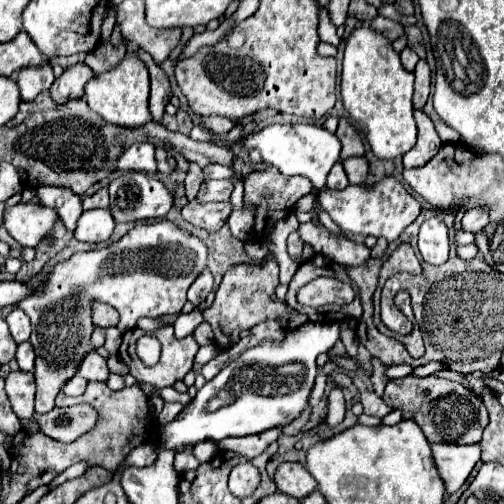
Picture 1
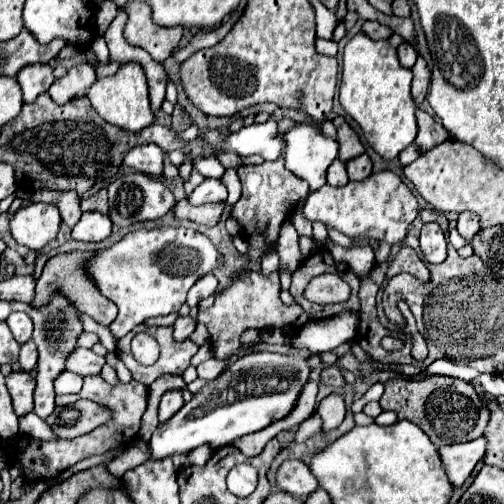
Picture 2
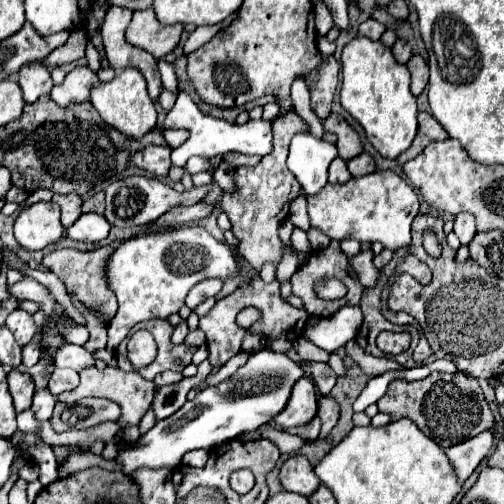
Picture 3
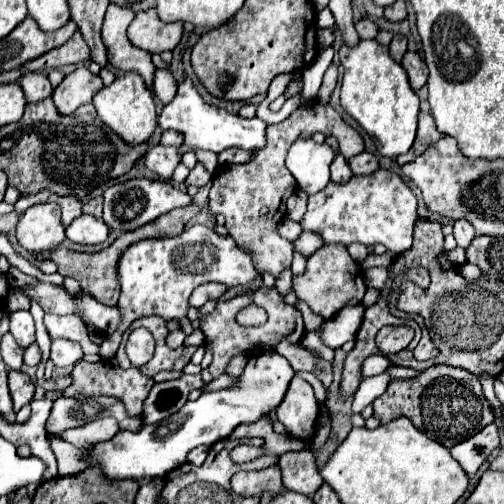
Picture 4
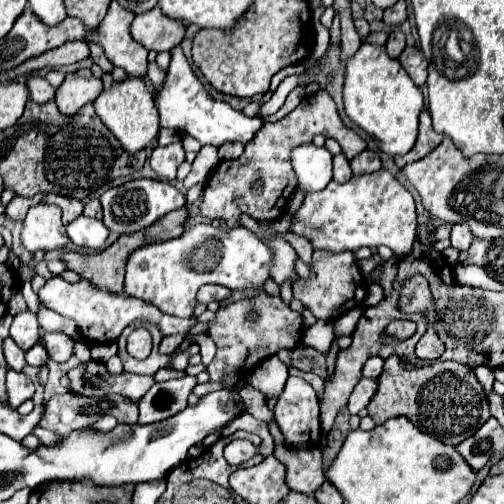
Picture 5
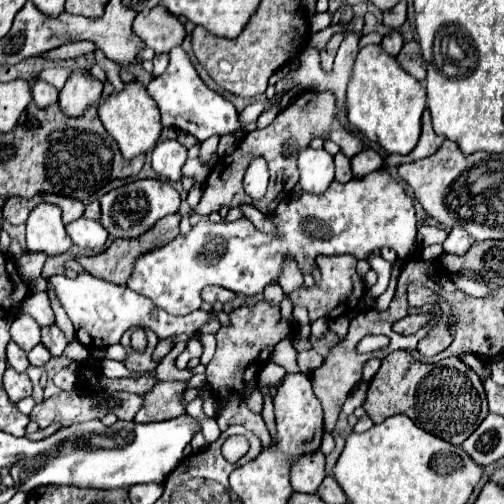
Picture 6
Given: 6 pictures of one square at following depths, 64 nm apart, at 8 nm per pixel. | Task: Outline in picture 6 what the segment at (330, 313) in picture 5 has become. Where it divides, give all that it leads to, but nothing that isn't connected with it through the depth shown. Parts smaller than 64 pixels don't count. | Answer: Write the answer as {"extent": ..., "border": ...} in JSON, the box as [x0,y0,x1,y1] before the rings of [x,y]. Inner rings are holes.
{"extent":[290,254,366,320],"border":[[[342,254],[342,256],[316,256],[316,266],[322,274],[320,282],[314,286],[300,286],[296,292],[290,294],[292,304],[300,304],[308,310],[310,320],[318,320],[318,318],[336,318],[340,314],[344,314],[346,310],[354,310],[360,302],[360,298],[366,292],[366,284],[364,280],[358,276],[356,272],[356,258]]]}

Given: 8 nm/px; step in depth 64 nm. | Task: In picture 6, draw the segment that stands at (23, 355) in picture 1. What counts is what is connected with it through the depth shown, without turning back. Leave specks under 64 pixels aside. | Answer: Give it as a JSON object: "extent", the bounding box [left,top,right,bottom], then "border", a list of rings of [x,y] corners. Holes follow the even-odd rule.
{"extent":[28,344,52,366],"border":[[[38,344],[38,346],[34,346],[34,348],[28,352],[28,362],[30,362],[32,366],[44,366],[50,358],[52,358],[52,356],[50,356],[50,352],[44,348],[44,344]]]}

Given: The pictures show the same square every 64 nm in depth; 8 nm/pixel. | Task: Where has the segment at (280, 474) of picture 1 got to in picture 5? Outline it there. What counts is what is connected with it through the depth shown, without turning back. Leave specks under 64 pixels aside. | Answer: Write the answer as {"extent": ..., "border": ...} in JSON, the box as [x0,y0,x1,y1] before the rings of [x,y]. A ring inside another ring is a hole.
{"extent":[274,446,326,494],"border":[[[278,446],[274,456],[286,466],[286,484],[294,492],[314,494],[326,480],[322,470],[322,452],[318,448],[298,450]]]}

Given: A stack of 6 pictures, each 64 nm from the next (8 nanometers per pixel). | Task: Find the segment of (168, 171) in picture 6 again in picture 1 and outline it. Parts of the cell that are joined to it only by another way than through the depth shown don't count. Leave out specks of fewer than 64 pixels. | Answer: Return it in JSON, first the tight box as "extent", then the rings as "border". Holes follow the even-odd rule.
{"extent":[116,142,156,174],"border":[[[148,142],[132,144],[122,152],[116,160],[116,170],[140,170],[148,174],[156,174],[156,160],[154,160],[154,146]]]}

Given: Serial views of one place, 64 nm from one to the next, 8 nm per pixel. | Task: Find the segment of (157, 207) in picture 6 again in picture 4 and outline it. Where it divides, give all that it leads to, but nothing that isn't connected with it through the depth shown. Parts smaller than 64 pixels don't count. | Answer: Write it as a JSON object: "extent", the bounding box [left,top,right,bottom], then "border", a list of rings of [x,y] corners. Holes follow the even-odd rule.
{"extent":[104,178,192,232],"border":[[[134,178],[134,180],[126,180],[122,184],[114,184],[104,192],[104,222],[108,224],[108,228],[128,232],[128,230],[136,230],[136,228],[156,220],[158,216],[170,212],[172,208],[188,206],[190,202],[192,202],[192,196],[188,196],[186,192],[180,192],[178,188],[174,188],[168,182]]]}

